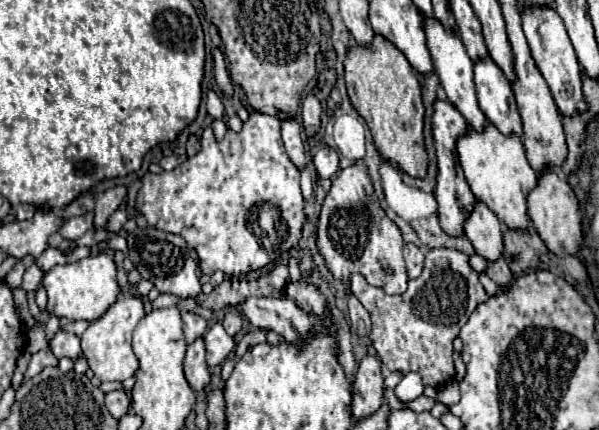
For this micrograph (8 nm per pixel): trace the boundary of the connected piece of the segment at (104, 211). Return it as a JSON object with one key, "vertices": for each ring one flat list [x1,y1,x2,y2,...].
{"vertices":[[124,186,110,188,110,190,102,192,100,196,96,196,94,226,96,226,96,228,104,228,104,224,106,224,108,218,120,208,120,204,122,204,124,198,126,198,126,188,124,188]]}

